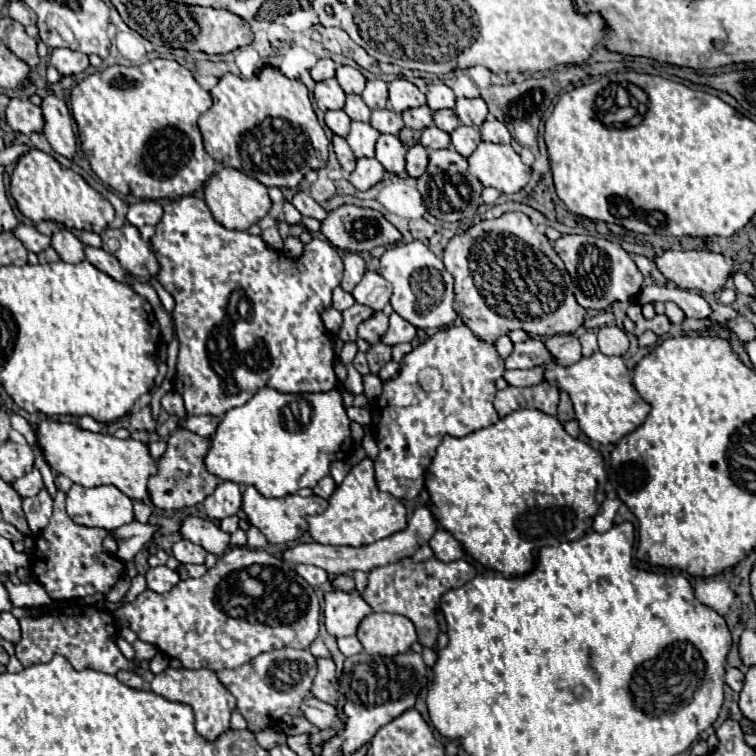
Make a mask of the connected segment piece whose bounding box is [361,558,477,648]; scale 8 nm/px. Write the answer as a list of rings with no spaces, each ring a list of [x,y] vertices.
[[[403,558],[401,562],[391,562],[389,566],[379,566],[377,570],[371,570],[361,596],[375,612],[407,616],[417,628],[419,644],[435,648],[437,636],[441,632],[437,622],[437,608],[441,604],[441,596],[453,588],[461,588],[463,584],[471,582],[475,574],[475,566],[467,560],[441,562],[437,558],[429,558],[425,562],[413,562],[411,558]]]

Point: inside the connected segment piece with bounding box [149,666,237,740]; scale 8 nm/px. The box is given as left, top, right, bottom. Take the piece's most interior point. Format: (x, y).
(212, 703)

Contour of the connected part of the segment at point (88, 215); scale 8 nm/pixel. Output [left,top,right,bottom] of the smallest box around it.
[11,148,115,234]

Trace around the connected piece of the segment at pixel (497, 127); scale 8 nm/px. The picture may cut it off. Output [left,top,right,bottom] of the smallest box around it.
[481,118,511,144]

